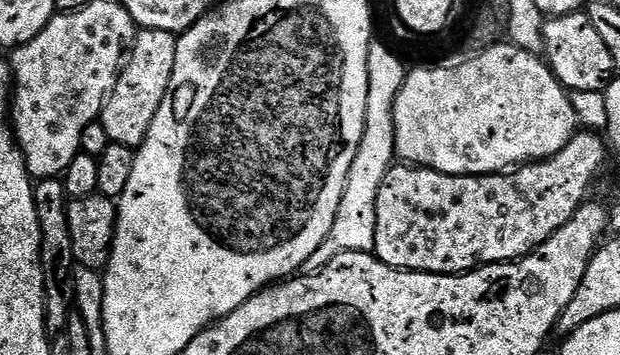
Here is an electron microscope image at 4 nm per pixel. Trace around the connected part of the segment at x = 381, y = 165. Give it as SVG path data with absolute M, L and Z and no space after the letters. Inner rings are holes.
M373 41L368 46L366 73L368 74L368 92L366 93L366 125L362 133L362 145L354 153L354 165L346 177L346 189L342 193L342 205L334 217L334 225L318 249L304 262L303 270L311 273L321 271L327 263L334 261L338 253L347 251L375 252L374 229L378 225L378 189L386 173L394 166L397 158L394 145L394 103L404 84L406 63L387 42Z

